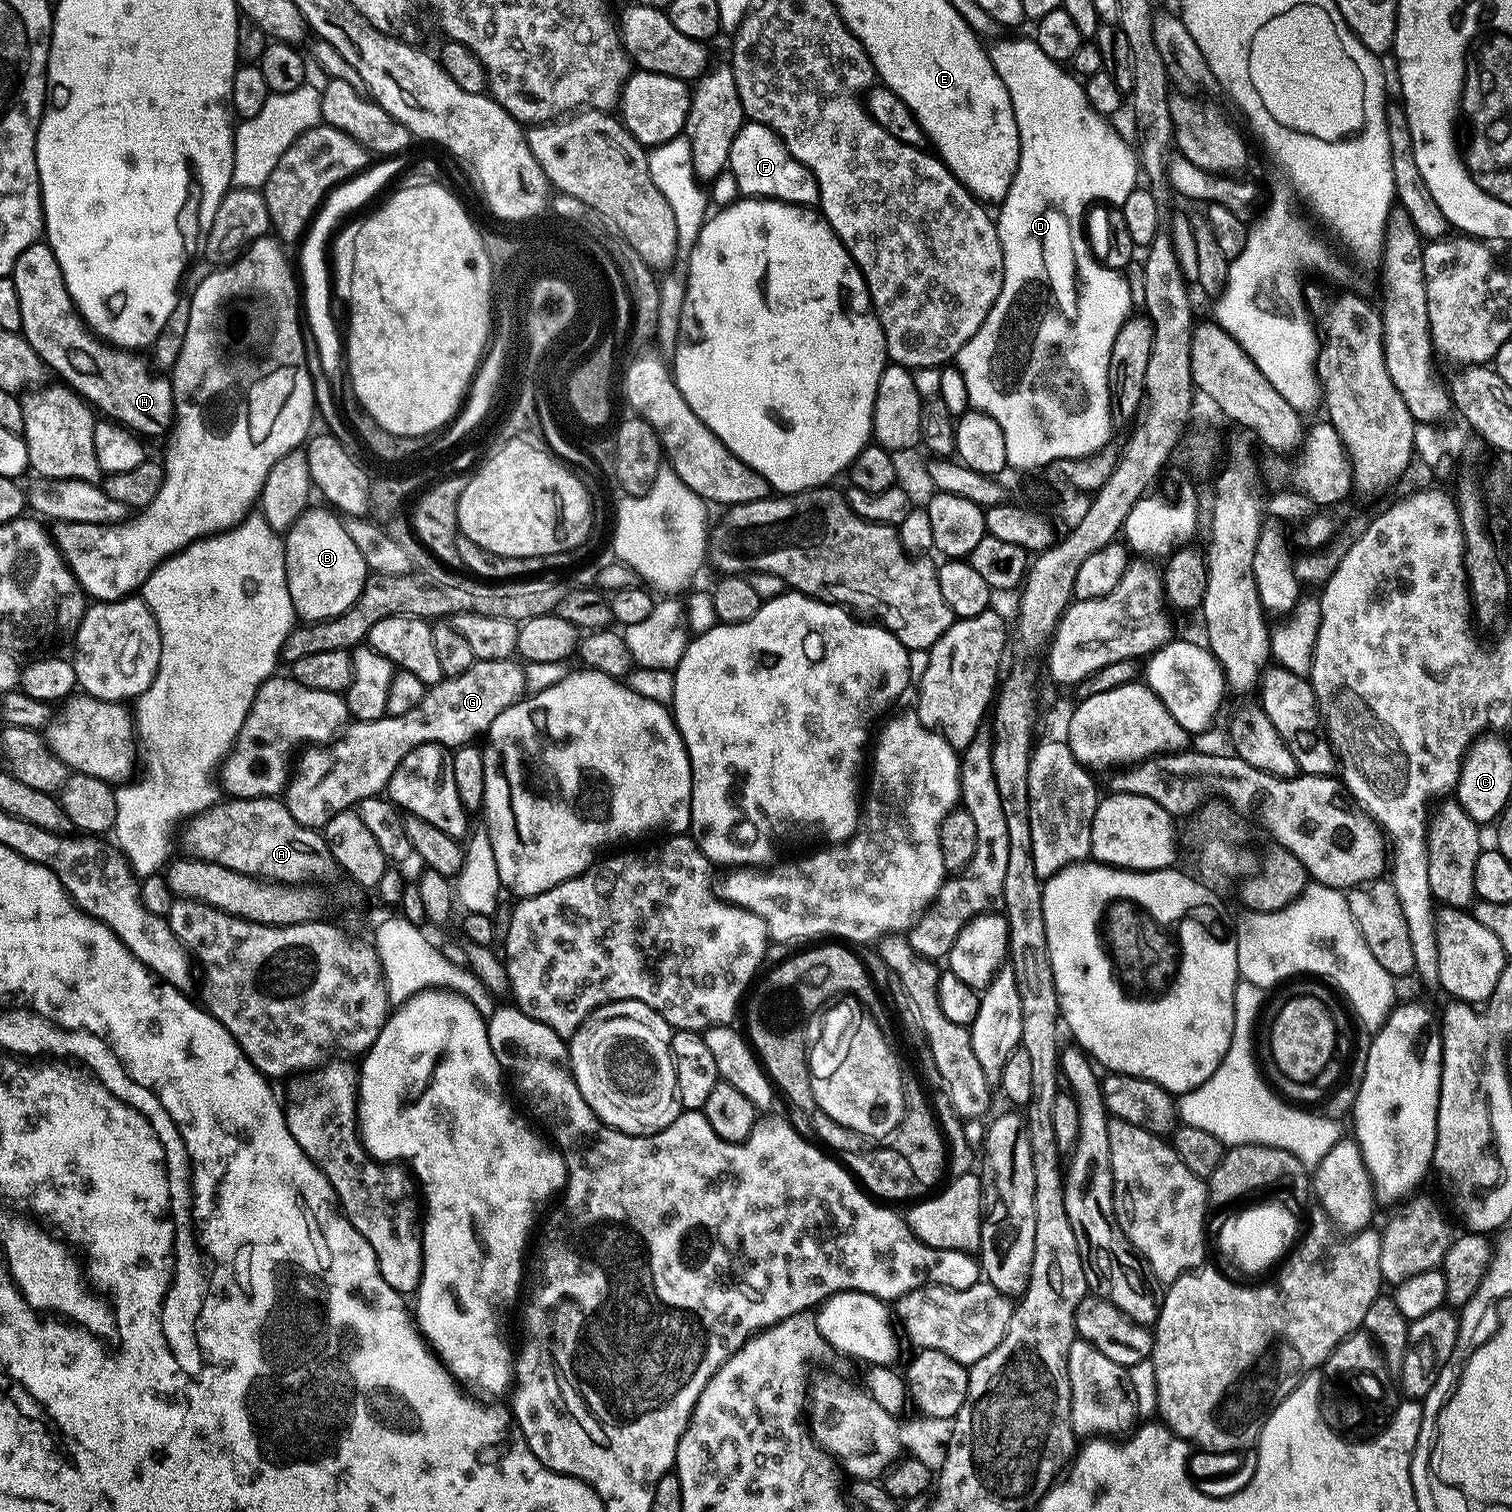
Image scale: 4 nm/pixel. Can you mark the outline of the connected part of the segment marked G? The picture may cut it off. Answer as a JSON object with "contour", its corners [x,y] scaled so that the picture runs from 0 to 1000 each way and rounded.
{"contour":[[[337,435],[335,437],[315,437],[311,440],[311,443],[308,443],[306,446],[298,448],[294,448],[290,450],[287,453],[285,453],[281,457],[279,464],[276,467],[274,467],[274,470],[271,470],[269,472],[263,472],[263,474],[255,473],[252,476],[237,476],[229,479],[227,485],[219,490],[216,493],[206,493],[202,497],[200,497],[197,501],[194,511],[192,513],[190,521],[189,522],[189,531],[192,538],[194,538],[194,541],[197,544],[200,544],[200,546],[203,548],[208,548],[210,549],[214,549],[216,546],[216,544],[218,544],[218,541],[221,541],[221,538],[224,537],[229,537],[237,533],[239,530],[245,526],[251,526],[256,522],[258,515],[261,512],[261,509],[263,509],[263,507],[266,504],[266,501],[269,501],[269,499],[271,499],[271,496],[274,496],[276,493],[280,492],[290,492],[291,494],[297,496],[301,496],[305,495],[306,492],[312,492],[315,488],[314,487],[319,487],[323,480],[327,478],[327,475],[329,475],[329,472],[332,472],[332,470],[335,470],[337,467],[340,467],[343,463],[347,462],[348,460],[348,450],[347,449],[347,442],[345,441],[341,436]]]}

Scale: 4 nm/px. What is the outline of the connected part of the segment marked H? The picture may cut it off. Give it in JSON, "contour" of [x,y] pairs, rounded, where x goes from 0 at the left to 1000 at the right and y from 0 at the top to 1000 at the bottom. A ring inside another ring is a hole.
{"contour":[[[24,160],[15,165],[8,177],[9,192],[12,192],[12,200],[15,202],[15,220],[19,228],[25,234],[25,237],[35,247],[40,249],[42,253],[51,259],[63,271],[67,270],[71,276],[79,279],[82,282],[93,289],[106,288],[113,286],[116,276],[114,253],[110,248],[99,245],[99,241],[95,235],[87,231],[79,231],[64,224],[56,214],[50,201],[44,192],[38,171],[36,171],[34,164],[30,160]]]}

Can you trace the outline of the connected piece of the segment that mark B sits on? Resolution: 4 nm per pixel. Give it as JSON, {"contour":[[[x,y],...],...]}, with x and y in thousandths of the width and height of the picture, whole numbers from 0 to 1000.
{"contour":[[[205,335],[187,355],[192,398],[194,398],[196,408],[205,413],[231,403],[245,380],[242,369],[239,369],[239,364],[237,364],[237,358],[231,356],[229,346],[219,335],[214,335]]]}

